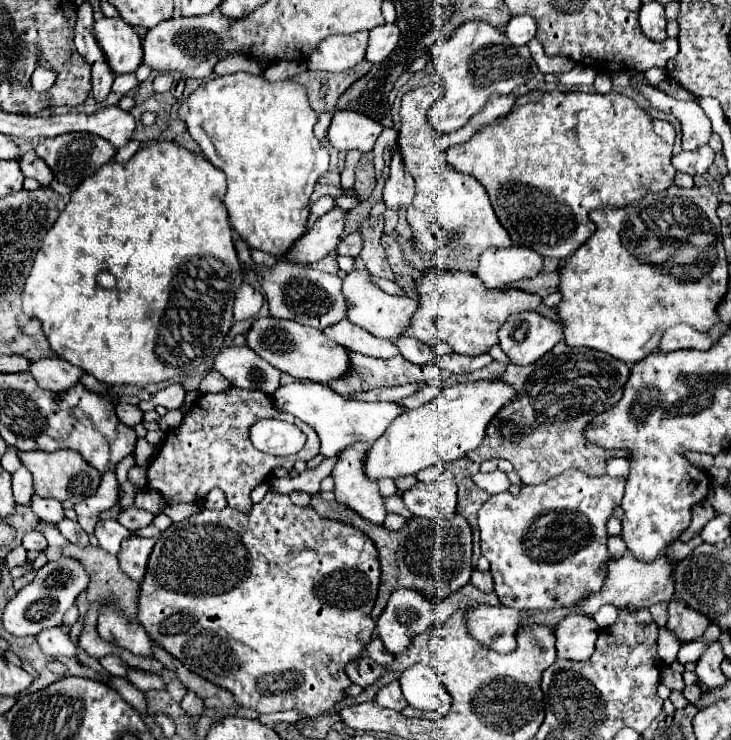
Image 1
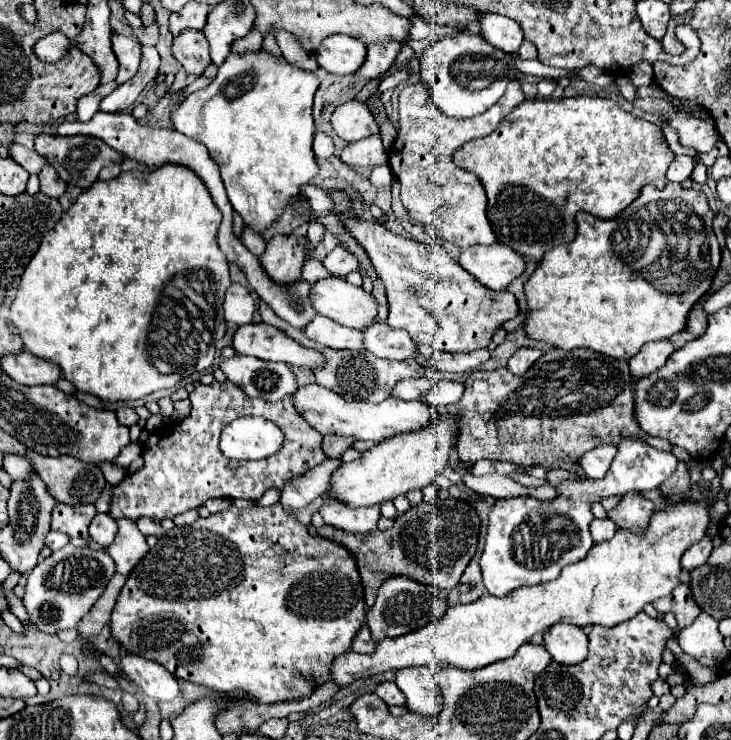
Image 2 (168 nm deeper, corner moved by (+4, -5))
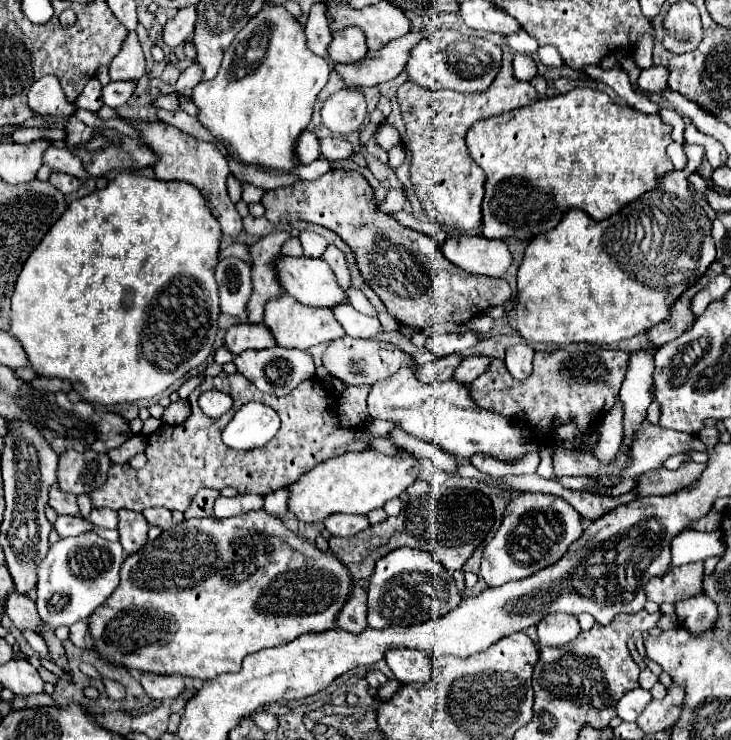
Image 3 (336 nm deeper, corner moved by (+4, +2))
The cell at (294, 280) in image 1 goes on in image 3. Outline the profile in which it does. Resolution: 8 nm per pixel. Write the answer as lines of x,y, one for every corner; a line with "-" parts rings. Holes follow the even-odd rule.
103,105
97,111
97,117
103,119
103,121
109,121
109,119
123,119
123,121
127,121
137,131
139,139
143,139
143,143
155,153
155,157
157,157
157,161
153,163
155,177
157,179
163,179
163,181
179,179
179,181
193,183
203,193
203,197
205,197
211,213
215,215
215,219
221,225
223,235
237,237
243,231
243,221
241,221
235,205
231,203
231,199
227,195
227,177
229,177
231,169
229,169
229,163
227,163
227,157
217,149
215,143
209,143
209,141
197,139
193,135
187,135
187,133
179,131
177,127
171,127
171,125
167,125
163,121
125,119
115,109
111,109
107,105

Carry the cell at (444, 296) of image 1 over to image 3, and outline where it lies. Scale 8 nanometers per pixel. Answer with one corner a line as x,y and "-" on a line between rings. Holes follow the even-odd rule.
331,169
315,181
271,189
263,195
261,203
265,207
265,217
273,223
293,223
301,219
323,225
347,241
355,251
365,283
385,303
387,313
411,329
423,331
447,321
467,323
511,299
511,287
505,279
473,275
457,269
457,265
441,255
441,247
429,235
407,229
393,217
381,213
373,201
369,183
357,171

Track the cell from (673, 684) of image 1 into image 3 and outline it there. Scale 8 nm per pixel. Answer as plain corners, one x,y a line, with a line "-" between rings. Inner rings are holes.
649,667
641,669
641,673
639,673
639,685
641,685
643,689
651,689
657,681
659,681
659,677
657,677
655,673
651,673

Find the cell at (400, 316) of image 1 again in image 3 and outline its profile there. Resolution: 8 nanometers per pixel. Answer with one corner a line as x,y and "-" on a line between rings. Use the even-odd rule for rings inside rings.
281,257
277,261
277,275
285,293
293,295
303,305
331,309
347,303
347,293
323,259

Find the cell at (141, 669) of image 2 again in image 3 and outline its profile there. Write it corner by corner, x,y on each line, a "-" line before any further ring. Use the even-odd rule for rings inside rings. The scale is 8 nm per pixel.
141,673
141,685
145,693
155,699
175,699
183,693
183,677
181,675
149,675

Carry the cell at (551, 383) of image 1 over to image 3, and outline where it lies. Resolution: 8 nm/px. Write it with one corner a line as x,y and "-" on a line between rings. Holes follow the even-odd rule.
571,343
561,349
549,351
549,353
535,353
533,361
533,373
529,379
513,379
505,367
503,359
491,359
487,371
479,375
471,385
469,385
469,395
473,395
473,401
479,407
485,407
487,411
497,411
499,415
509,415
509,419
521,421
517,415
525,415
525,425
531,427
535,433
553,439
557,429
565,423
573,423
581,433
587,433
589,429
597,427
601,419
615,407
619,389
627,371
627,359
629,353
621,349
603,349
595,343

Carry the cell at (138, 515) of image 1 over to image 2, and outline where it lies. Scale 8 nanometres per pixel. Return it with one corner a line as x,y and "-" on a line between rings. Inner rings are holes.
139,518
137,520
137,526
139,526
139,530
145,534
145,536
149,536
149,534
161,534
163,532
163,528
161,528
161,522
159,520
155,520
155,518

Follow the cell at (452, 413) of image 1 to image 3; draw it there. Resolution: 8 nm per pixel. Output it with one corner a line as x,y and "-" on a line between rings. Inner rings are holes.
375,451
345,453
333,457
289,487
289,511
307,523
323,521
331,513
369,513
399,497
419,477
419,457
415,453
397,451
395,455
375,455

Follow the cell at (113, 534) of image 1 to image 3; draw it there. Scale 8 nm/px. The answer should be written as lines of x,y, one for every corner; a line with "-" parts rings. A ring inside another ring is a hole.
93,509
89,515
89,521
97,527
105,527
105,529
115,529
117,527
117,511
113,509

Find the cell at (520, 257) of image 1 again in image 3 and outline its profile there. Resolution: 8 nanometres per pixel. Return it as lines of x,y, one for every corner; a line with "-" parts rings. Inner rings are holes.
455,235
441,247
443,255
469,273
487,277
505,277
513,255
505,241
485,239
481,235

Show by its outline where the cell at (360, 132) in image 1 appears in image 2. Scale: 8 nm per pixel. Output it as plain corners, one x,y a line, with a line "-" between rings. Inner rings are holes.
351,100
337,106
331,114
335,134
347,142
357,142
369,134
379,134
369,106
361,100

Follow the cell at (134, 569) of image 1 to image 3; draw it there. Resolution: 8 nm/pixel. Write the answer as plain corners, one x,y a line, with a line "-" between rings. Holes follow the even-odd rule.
129,509
119,511
119,525
117,525
119,543
123,545
123,551
127,555
133,555
147,543
147,529
149,523
141,513
133,513

